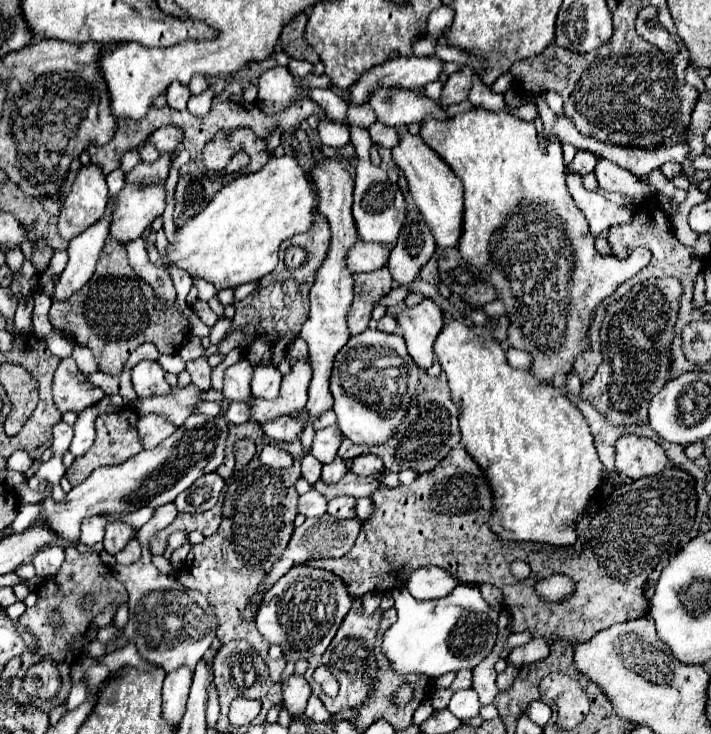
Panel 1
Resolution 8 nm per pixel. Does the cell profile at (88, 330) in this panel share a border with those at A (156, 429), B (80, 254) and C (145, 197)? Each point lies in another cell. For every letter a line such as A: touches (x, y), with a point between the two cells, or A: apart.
A: apart
B: touches (88, 279)
C: touches (116, 241)

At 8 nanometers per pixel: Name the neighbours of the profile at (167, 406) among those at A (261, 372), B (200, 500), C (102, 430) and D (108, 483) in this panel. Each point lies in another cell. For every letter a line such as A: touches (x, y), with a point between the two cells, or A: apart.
A: apart
B: apart
C: touches (136, 411)
D: touches (184, 419)

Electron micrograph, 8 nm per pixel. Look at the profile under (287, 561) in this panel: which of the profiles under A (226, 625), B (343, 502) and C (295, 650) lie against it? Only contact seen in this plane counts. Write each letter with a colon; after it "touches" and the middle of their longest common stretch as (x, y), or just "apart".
A: touches (264, 579)
B: touches (339, 518)
C: touches (272, 585)

